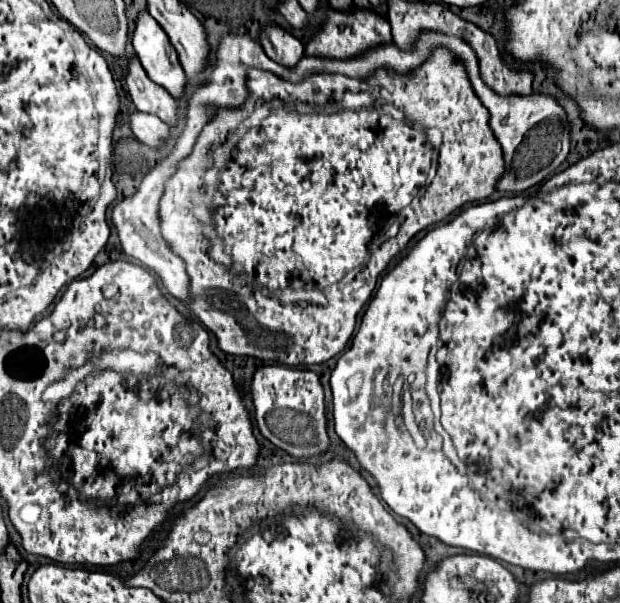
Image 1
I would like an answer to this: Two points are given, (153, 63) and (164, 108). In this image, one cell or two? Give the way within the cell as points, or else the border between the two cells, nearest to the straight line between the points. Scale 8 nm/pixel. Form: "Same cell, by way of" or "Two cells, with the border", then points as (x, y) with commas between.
Two cells, with the border (137, 55), (147, 76), (155, 84), (163, 86), (177, 100)

